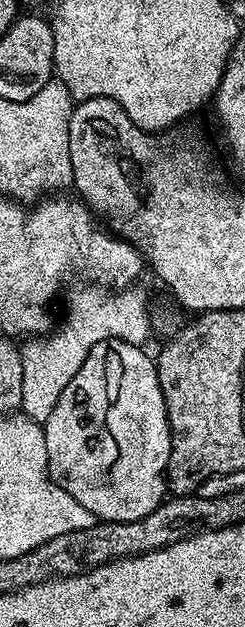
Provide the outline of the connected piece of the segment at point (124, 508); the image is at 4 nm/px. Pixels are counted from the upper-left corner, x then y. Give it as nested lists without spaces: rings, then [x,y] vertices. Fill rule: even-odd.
[[[107,339],[103,343],[95,343],[95,347],[91,347],[87,359],[83,359],[83,367],[79,367],[75,379],[71,379],[71,383],[67,383],[67,387],[63,387],[63,395],[59,395],[59,403],[55,403],[55,411],[51,411],[51,415],[43,423],[45,438],[47,439],[49,478],[59,487],[63,487],[63,491],[67,491],[67,495],[71,495],[71,499],[83,503],[83,507],[87,507],[87,511],[91,511],[91,515],[95,515],[98,521],[131,523],[135,519],[143,519],[147,515],[151,515],[151,511],[155,511],[155,507],[159,507],[167,497],[165,468],[171,455],[169,416],[165,410],[163,391],[159,387],[157,366],[154,358],[148,357],[144,353],[145,351],[142,346],[132,345],[119,339]]]

